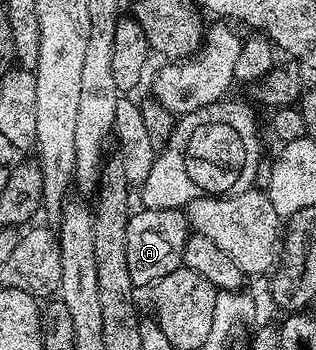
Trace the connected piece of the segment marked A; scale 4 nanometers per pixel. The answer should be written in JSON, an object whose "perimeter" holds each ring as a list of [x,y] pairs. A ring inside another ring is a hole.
{"perimeter":[[[142,207],[141,212],[134,211],[127,222],[127,274],[134,286],[152,286],[159,278],[171,274],[176,268],[183,265],[183,250],[187,246],[187,238],[191,234],[189,219],[179,208],[147,208]]]}

